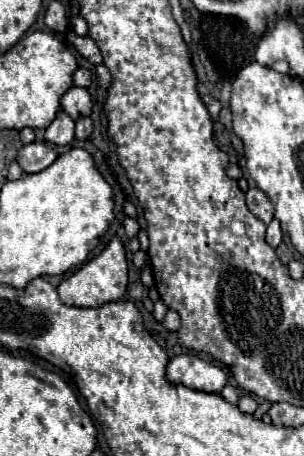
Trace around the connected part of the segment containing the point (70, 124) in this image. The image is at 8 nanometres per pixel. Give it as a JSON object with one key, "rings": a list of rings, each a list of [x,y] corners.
{"rings":[[[62,110],[56,114],[56,120],[46,128],[46,140],[56,146],[66,146],[74,138],[74,120]]]}

